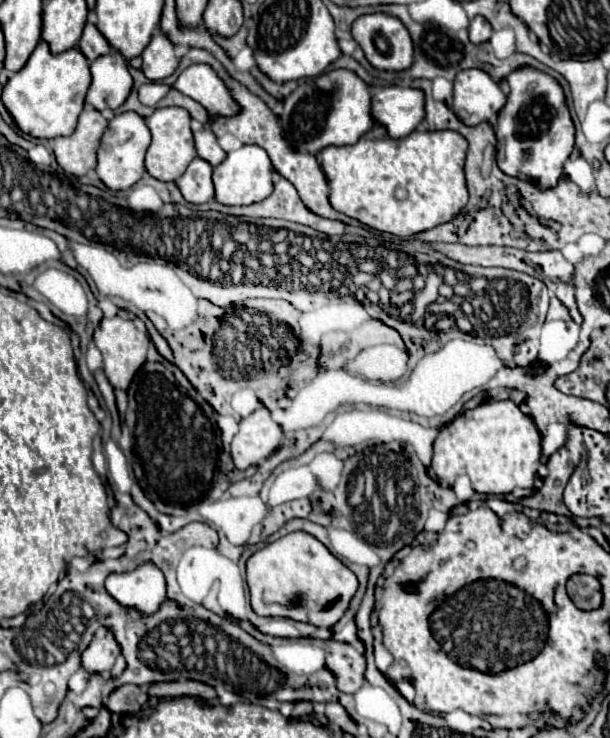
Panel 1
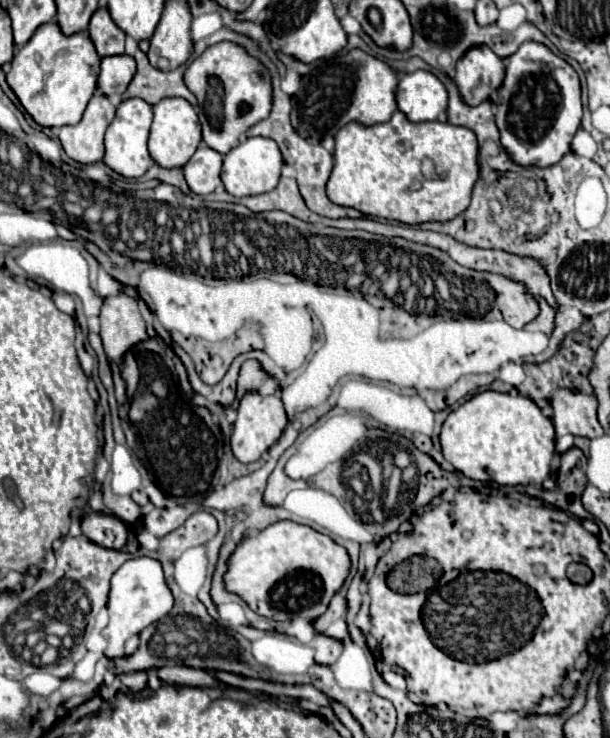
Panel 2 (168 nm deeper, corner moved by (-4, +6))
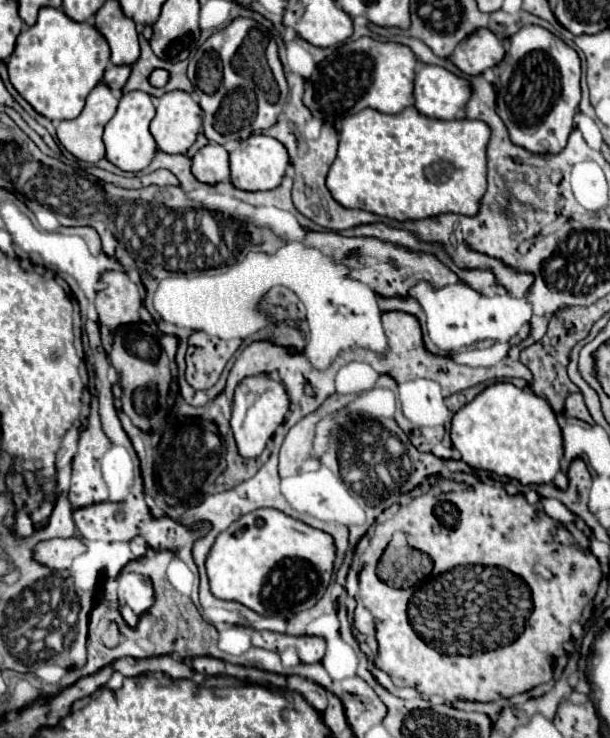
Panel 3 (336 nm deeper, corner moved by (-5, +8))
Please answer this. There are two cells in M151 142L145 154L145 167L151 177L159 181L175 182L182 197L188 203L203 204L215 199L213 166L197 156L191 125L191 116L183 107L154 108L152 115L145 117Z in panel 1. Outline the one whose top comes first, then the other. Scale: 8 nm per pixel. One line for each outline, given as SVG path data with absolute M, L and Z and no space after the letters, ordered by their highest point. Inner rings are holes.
M183 107L154 108L152 115L145 117L151 142L145 154L145 167L151 177L159 181L176 182L186 171L188 164L197 156L191 125L191 116Z
M196 156L175 183L188 203L203 204L215 199L212 177L213 166Z

